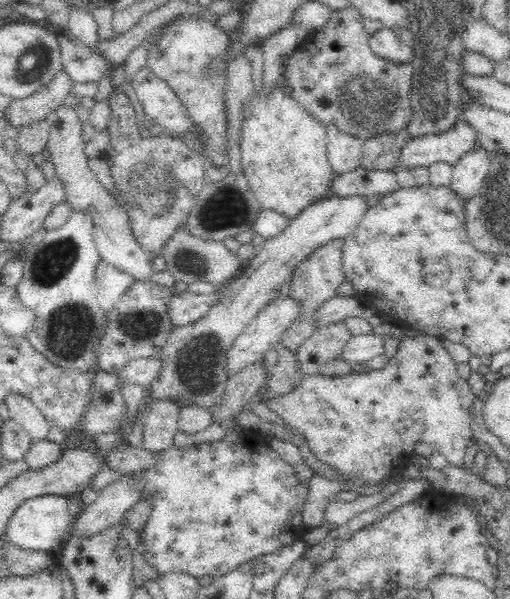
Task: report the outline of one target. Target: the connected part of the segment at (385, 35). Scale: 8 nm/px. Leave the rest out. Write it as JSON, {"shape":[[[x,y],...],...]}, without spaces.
{"shape":[[[380,27],[368,37],[370,49],[381,58],[394,63],[408,63],[413,60],[413,50],[404,44],[394,30]]]}

